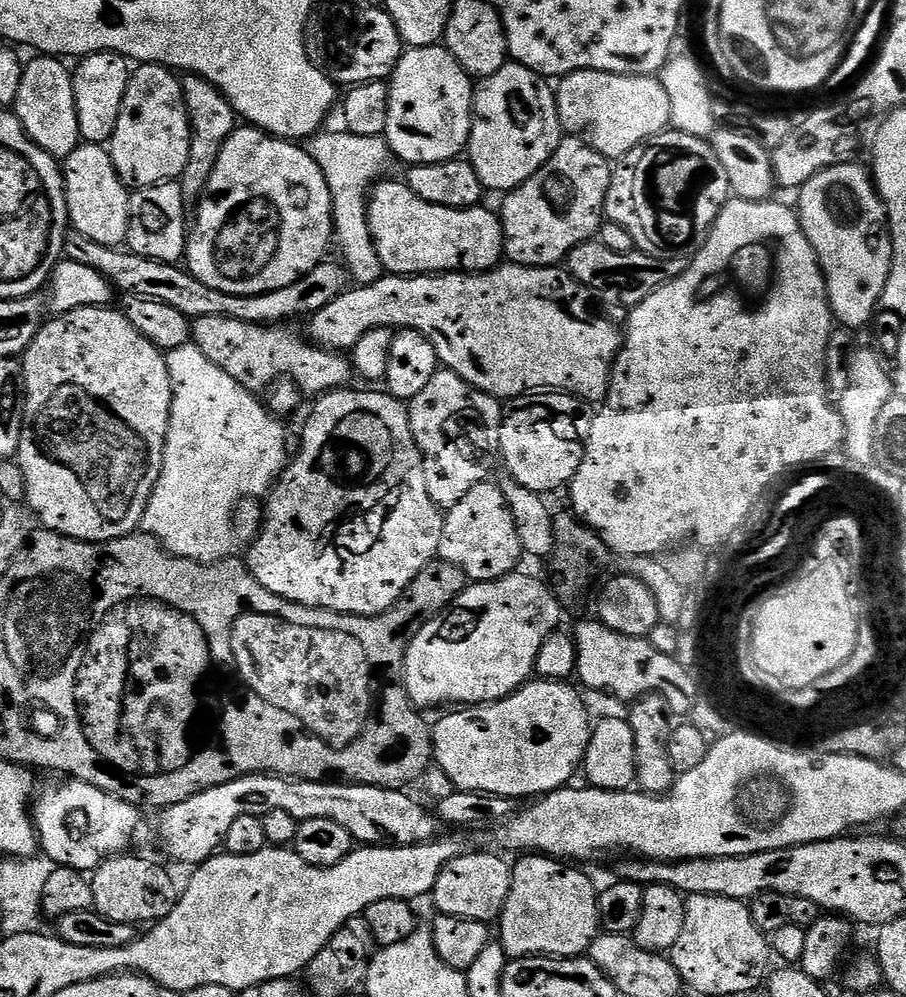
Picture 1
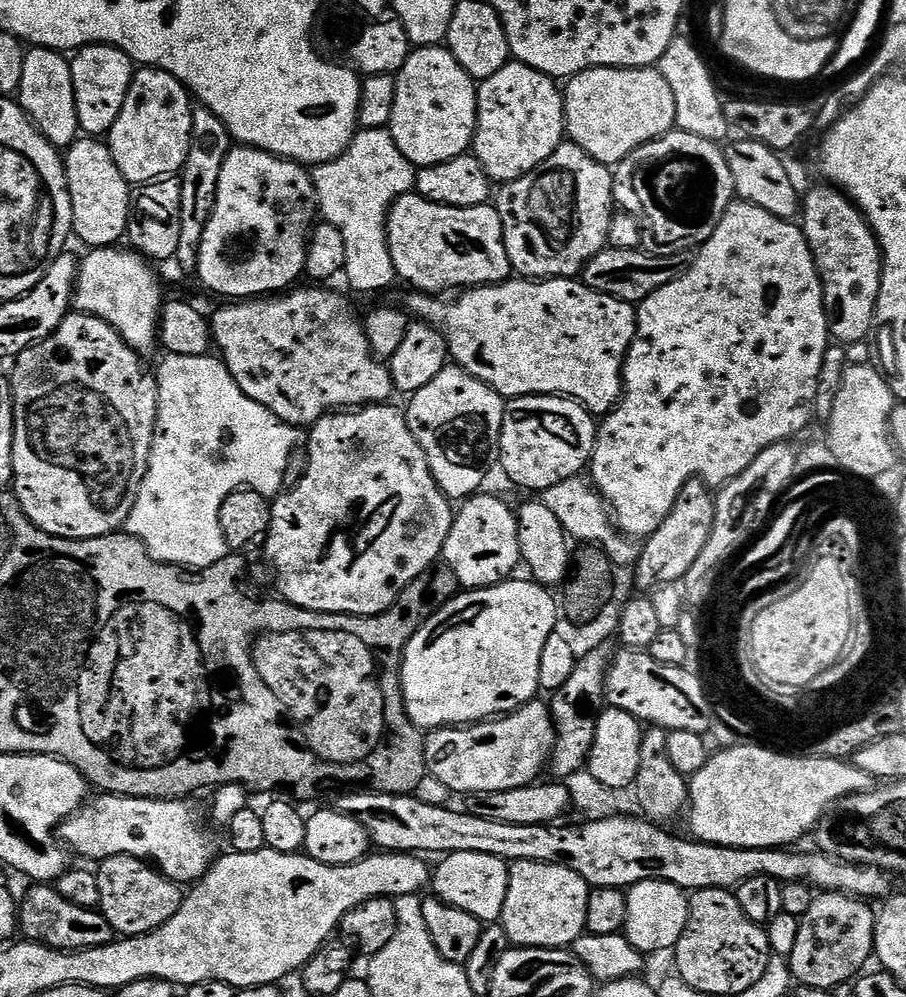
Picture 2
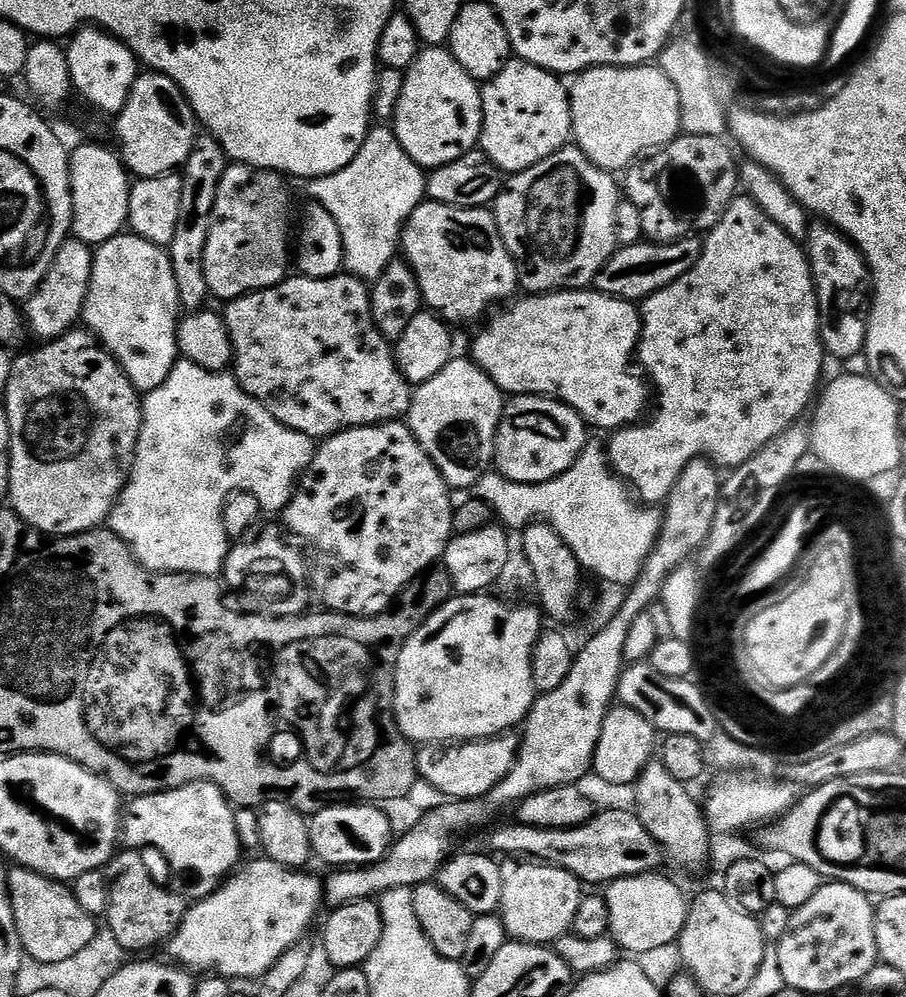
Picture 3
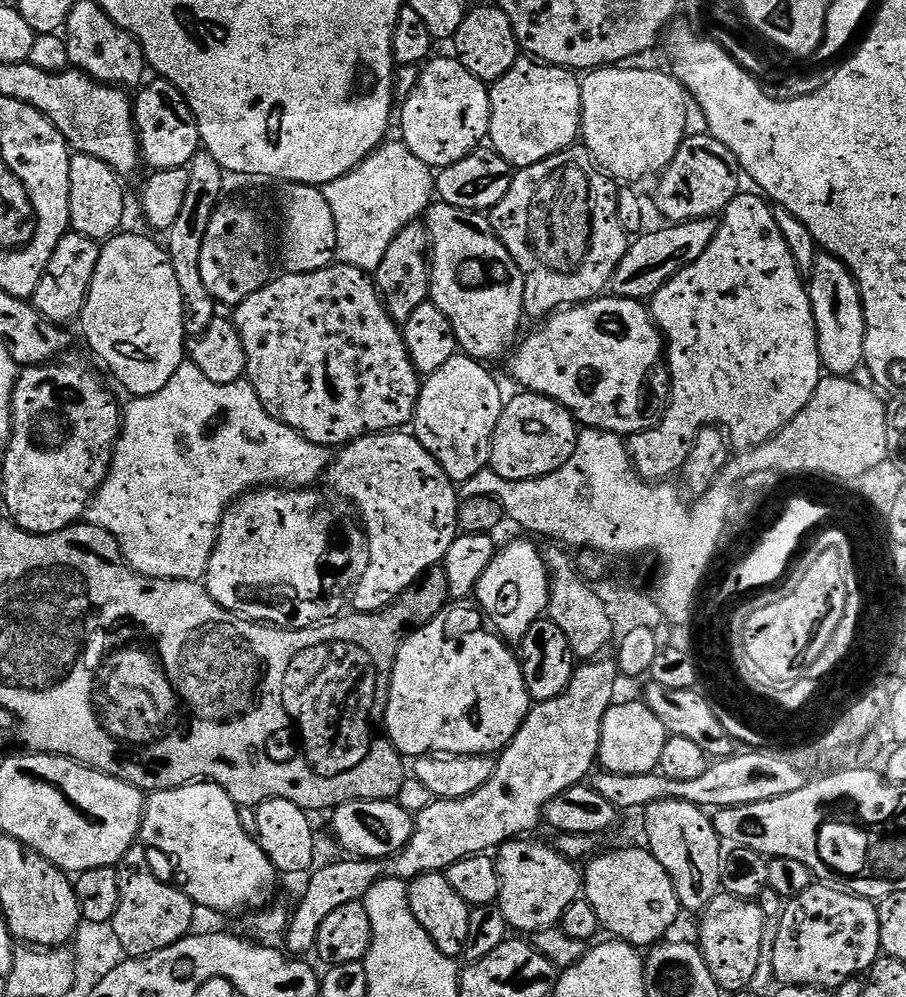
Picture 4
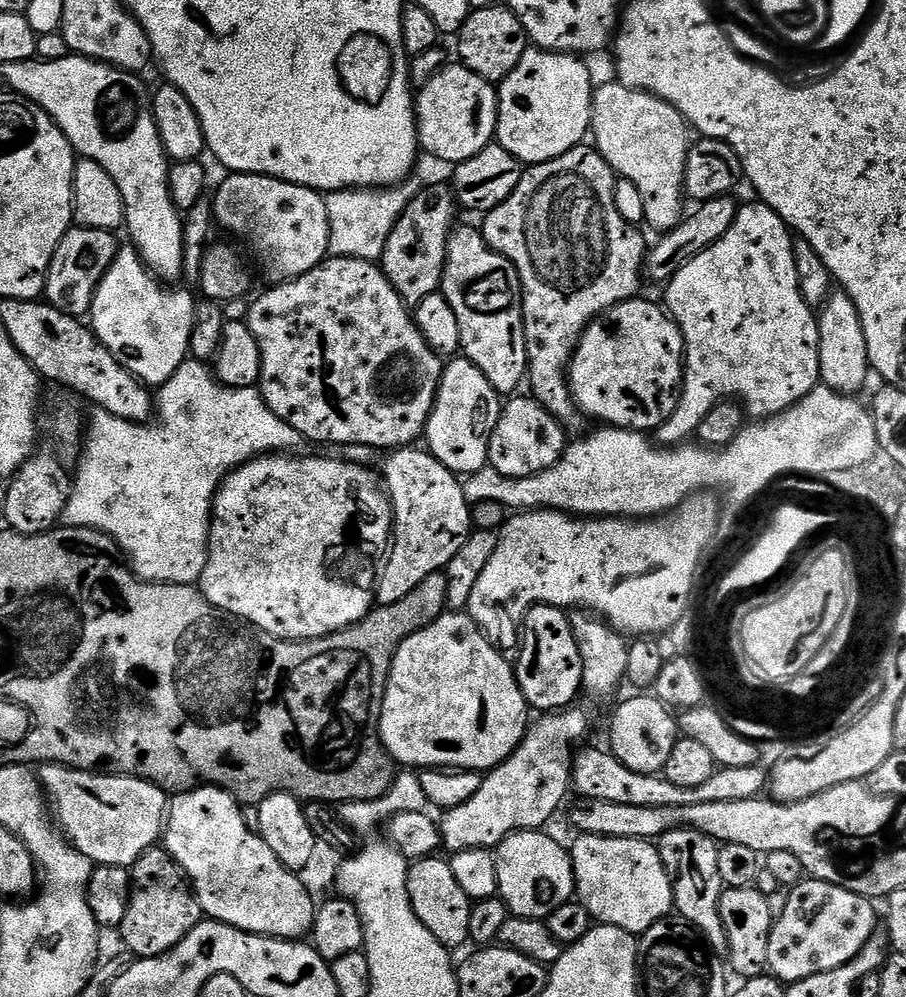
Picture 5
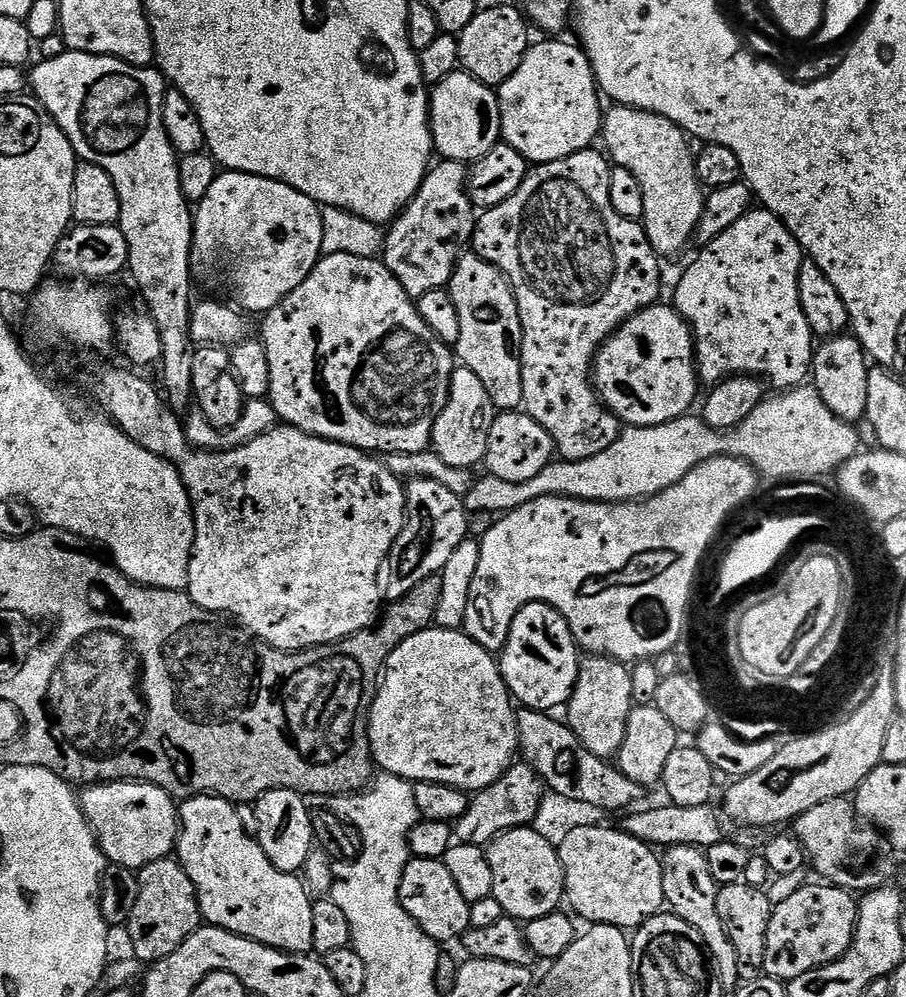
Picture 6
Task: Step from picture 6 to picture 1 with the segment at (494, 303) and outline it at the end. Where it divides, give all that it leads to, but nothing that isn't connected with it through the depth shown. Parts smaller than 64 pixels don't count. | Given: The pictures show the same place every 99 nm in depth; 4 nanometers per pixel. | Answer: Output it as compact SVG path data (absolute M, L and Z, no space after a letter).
M384 178L373 187L368 197L368 225L372 241L385 273L393 276L427 276L441 272L488 272L504 256L504 231L500 217L485 206L447 208L426 202L408 188L407 183Z

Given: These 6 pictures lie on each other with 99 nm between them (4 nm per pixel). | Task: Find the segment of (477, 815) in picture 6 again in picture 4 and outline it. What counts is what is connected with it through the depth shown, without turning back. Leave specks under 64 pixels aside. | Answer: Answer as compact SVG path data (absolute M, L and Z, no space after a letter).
M597 658L581 663L573 671L572 681L562 694L558 694L558 698L533 703L518 734L514 734L508 747L499 753L490 782L486 782L486 786L474 790L474 794L461 800L433 799L432 804L422 809L415 817L412 841L387 861L387 875L410 882L415 876L427 872L444 872L462 858L491 853L509 840L532 834L528 832L534 831L542 824L548 803L566 790L587 781L584 779L587 778L588 771L591 770L592 764L594 768L597 763L600 755L602 718L606 718L606 710L617 699L616 680L618 681L618 669L615 659Z

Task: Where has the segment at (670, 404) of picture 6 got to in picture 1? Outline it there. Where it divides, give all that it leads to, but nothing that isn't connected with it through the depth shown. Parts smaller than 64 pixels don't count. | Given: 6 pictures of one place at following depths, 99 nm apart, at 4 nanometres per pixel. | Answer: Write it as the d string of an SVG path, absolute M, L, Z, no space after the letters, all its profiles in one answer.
M511 262L501 263L499 266L490 269L488 272L441 272L439 274L429 274L427 276L393 276L385 274L378 282L373 284L362 284L349 287L330 306L322 306L322 310L315 312L307 321L308 332L311 343L329 350L351 350L366 334L375 328L390 328L393 330L403 330L412 328L418 334L422 334L434 346L436 359L447 371L458 374L467 384L486 392L489 396L497 398L515 398L525 394L535 393L537 390L551 390L562 392L569 396L577 397L585 402L603 401L608 395L608 381L612 379L612 363L616 361L616 356L620 352L620 345L624 342L624 328L622 321L626 312L623 307L609 306L599 296L592 293L586 286L582 286L563 267L553 266L550 268L527 268L521 264Z

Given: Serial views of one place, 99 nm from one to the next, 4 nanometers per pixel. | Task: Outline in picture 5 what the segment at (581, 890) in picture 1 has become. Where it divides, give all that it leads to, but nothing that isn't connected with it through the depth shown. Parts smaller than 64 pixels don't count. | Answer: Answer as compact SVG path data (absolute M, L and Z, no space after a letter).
M543 830L516 832L494 849L498 870L498 893L512 916L547 921L558 906L569 903L576 890L572 857L564 844L548 838Z

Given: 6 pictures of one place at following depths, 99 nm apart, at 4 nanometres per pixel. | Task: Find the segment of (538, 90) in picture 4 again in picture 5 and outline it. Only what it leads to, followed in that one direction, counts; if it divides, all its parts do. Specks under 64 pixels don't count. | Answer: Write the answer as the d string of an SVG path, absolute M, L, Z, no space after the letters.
M530 46L522 54L518 66L500 81L495 139L506 151L514 154L521 165L545 164L585 143L592 127L594 83L591 70L580 60L583 59L576 54L546 52L543 48Z

